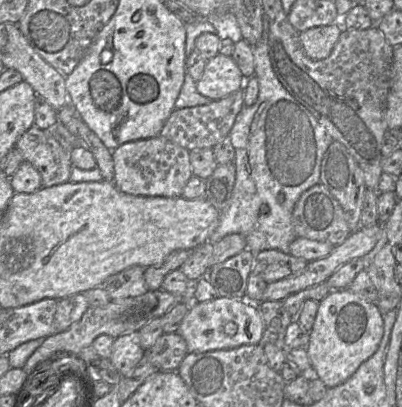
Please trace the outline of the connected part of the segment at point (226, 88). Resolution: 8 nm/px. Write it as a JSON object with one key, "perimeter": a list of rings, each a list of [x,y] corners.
{"perimeter":[[[219,53],[207,60],[203,74],[196,82],[196,89],[212,101],[220,100],[242,88],[245,80],[232,57]]]}

